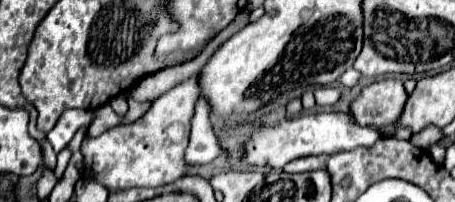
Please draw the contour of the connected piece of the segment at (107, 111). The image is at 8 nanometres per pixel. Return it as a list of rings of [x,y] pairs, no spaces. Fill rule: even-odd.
[[[110,103],[96,110],[96,117],[92,120],[91,125],[88,129],[88,134],[92,138],[96,138],[105,130],[118,125],[124,116],[116,114]]]

